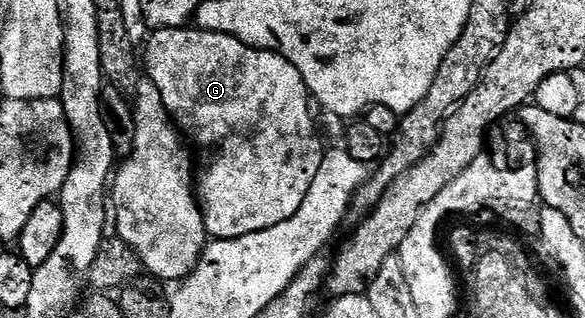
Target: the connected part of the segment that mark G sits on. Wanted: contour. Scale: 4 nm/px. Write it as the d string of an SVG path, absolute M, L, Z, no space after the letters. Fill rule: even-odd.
M180 26L177 28L160 27L151 36L151 41L145 48L145 72L150 80L161 90L161 98L165 102L168 112L173 114L173 119L180 129L189 137L190 143L203 151L203 173L197 176L197 199L203 210L203 221L207 227L208 237L217 240L232 240L241 238L245 234L253 234L257 230L269 230L269 226L277 226L277 222L285 222L297 214L301 202L309 194L309 186L313 178L317 178L317 170L321 166L325 155L325 147L315 133L315 120L311 117L312 97L307 90L307 81L297 70L292 60L286 60L277 52L266 48L255 48L238 40L236 36L221 32L205 32L198 26Z

